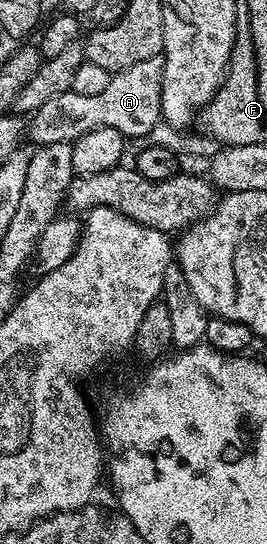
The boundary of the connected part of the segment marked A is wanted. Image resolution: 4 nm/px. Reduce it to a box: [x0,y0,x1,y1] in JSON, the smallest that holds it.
[29,57,163,145]

